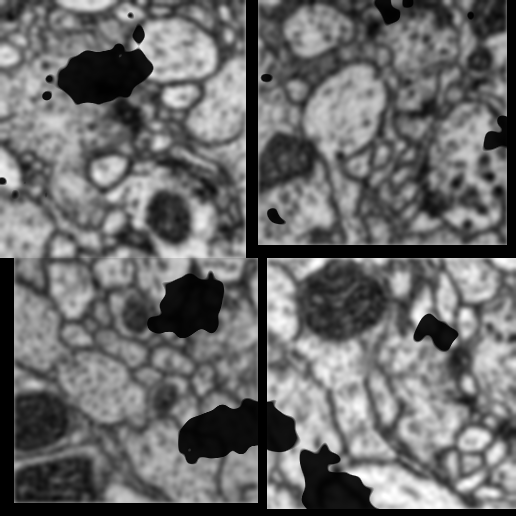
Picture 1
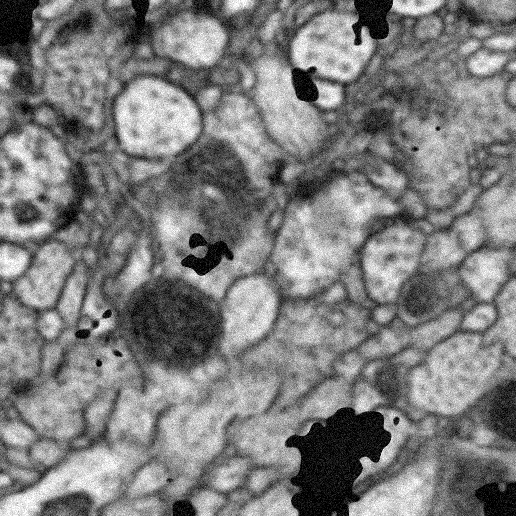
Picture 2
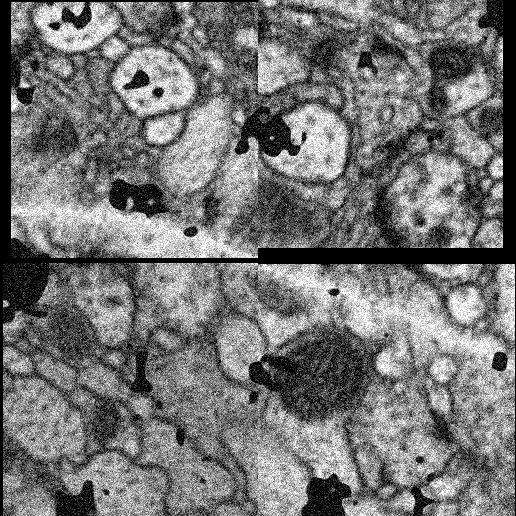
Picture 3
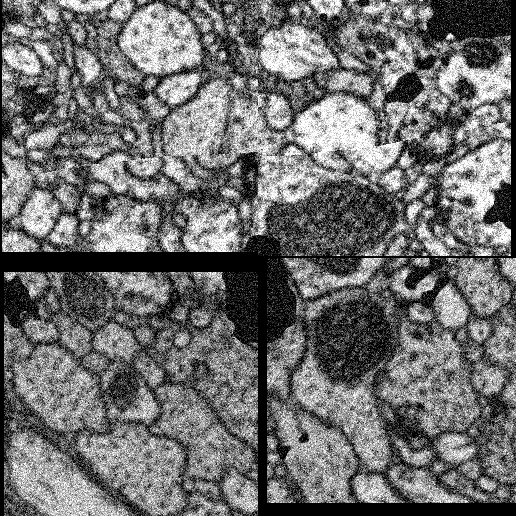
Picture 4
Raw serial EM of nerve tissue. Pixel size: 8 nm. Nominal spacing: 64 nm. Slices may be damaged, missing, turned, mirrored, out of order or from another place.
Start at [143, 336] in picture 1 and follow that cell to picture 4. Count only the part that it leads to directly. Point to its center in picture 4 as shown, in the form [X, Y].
[83, 297]

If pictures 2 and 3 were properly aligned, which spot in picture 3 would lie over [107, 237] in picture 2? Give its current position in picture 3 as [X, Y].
[367, 280]

